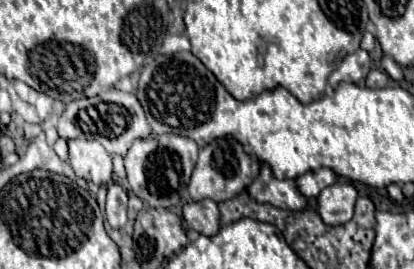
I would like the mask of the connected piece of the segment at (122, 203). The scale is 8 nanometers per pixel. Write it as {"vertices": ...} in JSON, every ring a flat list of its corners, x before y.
{"vertices":[[112,183,108,187,108,197,106,197,106,219,108,219,108,223,114,229,122,229,128,221,126,211,128,211,126,189,120,187,118,183]]}

